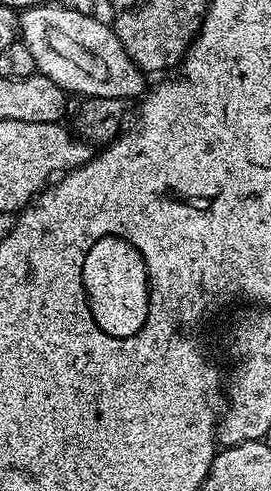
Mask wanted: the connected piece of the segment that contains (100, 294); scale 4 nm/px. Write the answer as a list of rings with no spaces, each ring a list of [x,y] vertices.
[[[114,235],[102,237],[85,256],[81,276],[90,314],[106,335],[126,339],[134,336],[147,322],[149,274],[145,257],[130,242]]]

